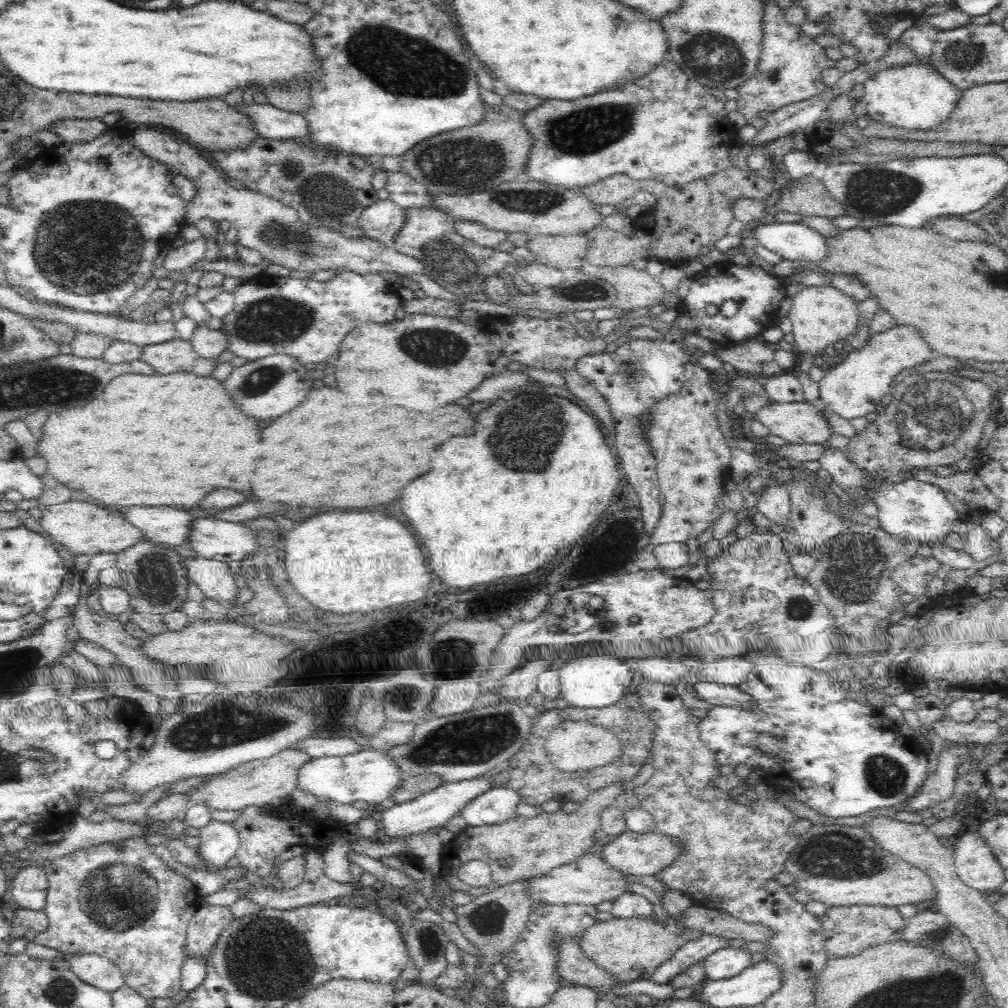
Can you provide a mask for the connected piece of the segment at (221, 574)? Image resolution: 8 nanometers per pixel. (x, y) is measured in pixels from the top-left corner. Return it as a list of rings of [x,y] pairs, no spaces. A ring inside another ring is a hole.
[[[204,557],[183,558],[186,578],[202,591],[203,596],[230,607],[239,591],[234,583],[234,572],[226,563]]]

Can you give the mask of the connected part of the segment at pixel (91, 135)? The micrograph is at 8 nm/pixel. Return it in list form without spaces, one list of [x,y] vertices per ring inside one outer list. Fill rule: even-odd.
[[[101,119],[92,120],[63,120],[54,123],[49,130],[56,132],[64,143],[84,144],[92,142],[110,132],[110,127]]]

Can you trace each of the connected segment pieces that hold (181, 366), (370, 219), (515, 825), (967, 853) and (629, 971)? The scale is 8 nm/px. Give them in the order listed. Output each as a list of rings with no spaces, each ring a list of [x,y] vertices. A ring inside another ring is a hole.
[[[178,337],[169,342],[143,347],[140,360],[152,367],[155,375],[184,372],[209,377],[217,366],[214,359],[198,357],[189,342]]]
[[[389,198],[378,199],[362,210],[356,226],[362,229],[364,235],[393,246],[394,234],[402,228],[404,220],[404,209]]]
[[[616,781],[599,791],[592,793],[586,800],[580,803],[580,806],[573,813],[567,813],[563,809],[558,809],[554,812],[546,812],[541,808],[538,808],[538,814],[533,817],[523,817],[521,815],[512,814],[508,820],[501,824],[494,825],[481,825],[480,827],[465,827],[455,838],[444,844],[442,848],[442,868],[441,875],[438,878],[443,884],[444,888],[448,891],[464,890],[473,897],[478,897],[486,894],[488,891],[494,891],[499,887],[506,886],[508,883],[528,880],[531,877],[543,876],[560,866],[566,866],[566,864],[572,864],[577,862],[585,854],[586,850],[592,846],[592,844],[599,844],[599,816],[605,808],[615,805],[615,799],[623,793],[622,781]],[[472,860],[482,860],[488,864],[491,869],[492,882],[486,887],[472,888],[463,884],[457,879],[457,873],[460,868],[471,862]]]
[[[960,833],[954,843],[955,872],[963,884],[983,895],[1003,886],[1004,872],[978,834]]]
[[[632,917],[597,921],[582,932],[577,943],[587,960],[592,960],[620,983],[631,983],[651,980],[656,970],[678,950],[681,942],[674,930],[650,918]]]

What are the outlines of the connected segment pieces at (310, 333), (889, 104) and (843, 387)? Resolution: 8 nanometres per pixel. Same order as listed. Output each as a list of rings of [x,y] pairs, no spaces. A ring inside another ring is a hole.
[[[354,272],[337,273],[326,282],[261,273],[253,279],[242,281],[231,293],[234,297],[234,306],[221,318],[220,331],[227,338],[226,351],[248,362],[256,362],[269,355],[282,354],[294,358],[303,366],[326,363],[333,354],[339,352],[339,345],[352,328],[356,328],[362,322],[384,324],[386,321],[392,321],[396,319],[394,312],[400,306],[404,306],[404,301],[398,297],[397,289],[387,284],[379,274],[362,276]]]
[[[921,62],[896,64],[874,72],[868,80],[864,80],[862,86],[861,109],[874,121],[906,130],[926,129],[942,124],[954,110],[960,92],[941,72]]]
[[[906,326],[892,327],[890,330],[869,337],[866,346],[854,350],[841,360],[834,360],[833,367],[825,372],[817,383],[820,401],[825,409],[842,419],[851,421],[874,413],[880,400],[892,391],[891,383],[905,369],[918,367],[919,364],[934,358],[928,344],[918,338],[914,328]]]

